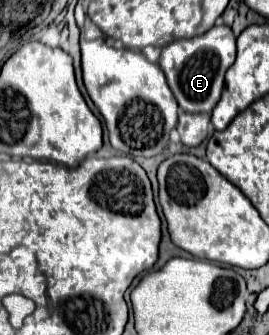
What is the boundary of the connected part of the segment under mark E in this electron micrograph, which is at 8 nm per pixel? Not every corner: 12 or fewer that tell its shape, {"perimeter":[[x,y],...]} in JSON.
{"perimeter":[[228,25],[162,49],[178,105],[212,113],[236,59]]}

